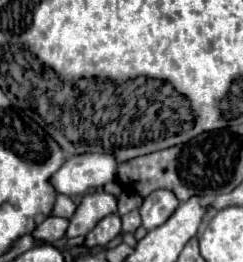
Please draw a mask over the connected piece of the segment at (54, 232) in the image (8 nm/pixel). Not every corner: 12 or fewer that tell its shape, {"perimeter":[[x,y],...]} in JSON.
{"perimeter":[[49,216],[33,236],[39,242],[55,242],[65,236],[69,220]]}

